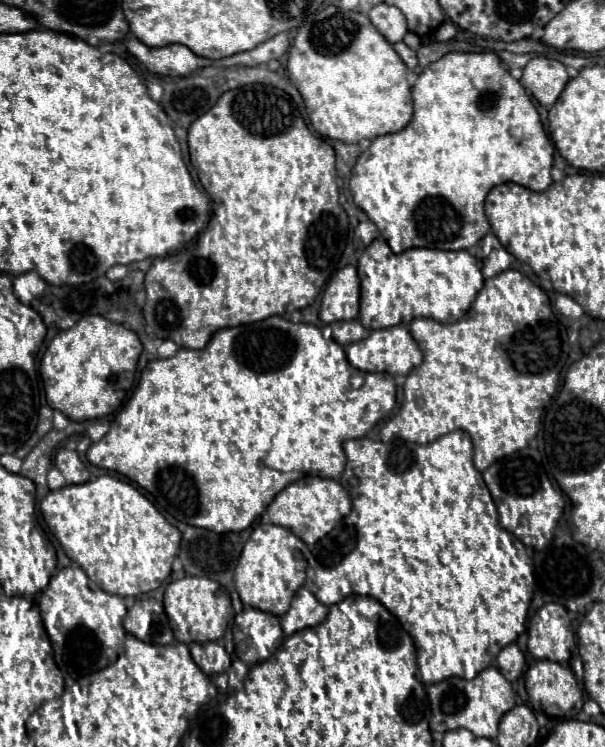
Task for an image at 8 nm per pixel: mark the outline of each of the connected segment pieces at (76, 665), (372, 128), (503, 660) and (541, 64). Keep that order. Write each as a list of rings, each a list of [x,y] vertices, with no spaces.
[[[71,565],[57,571],[43,591],[38,607],[53,645],[55,663],[71,679],[101,671],[123,653],[123,617],[127,613],[123,597],[99,589],[81,567]]]
[[[329,5],[307,17],[289,49],[287,73],[305,101],[308,127],[317,131],[321,137],[343,143],[359,143],[361,139],[375,139],[387,133],[397,133],[413,117],[411,87],[407,81],[405,63],[395,53],[393,45],[371,25],[369,17],[357,11],[343,11]]]
[[[515,643],[507,645],[505,649],[501,649],[499,657],[495,659],[497,663],[497,669],[501,671],[501,675],[507,679],[507,681],[515,681],[521,677],[523,673],[523,665],[525,665],[525,659],[523,659],[523,653],[519,651],[519,647]]]
[[[535,57],[531,59],[521,77],[521,85],[531,91],[531,95],[545,107],[553,105],[561,91],[565,89],[569,81],[569,75],[565,71],[565,65],[557,59],[547,57]]]

